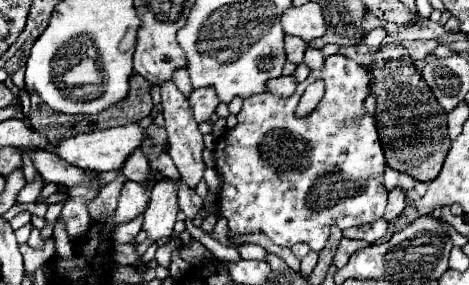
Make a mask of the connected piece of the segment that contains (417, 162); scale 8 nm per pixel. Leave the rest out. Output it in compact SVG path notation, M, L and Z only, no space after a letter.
M388 44L380 52L376 52L376 62L370 70L370 76L374 78L372 94L376 94L378 98L374 116L388 166L412 176L418 182L434 180L440 174L450 148L444 108L440 108L428 84L420 80L420 74L408 56L408 50L400 44Z

